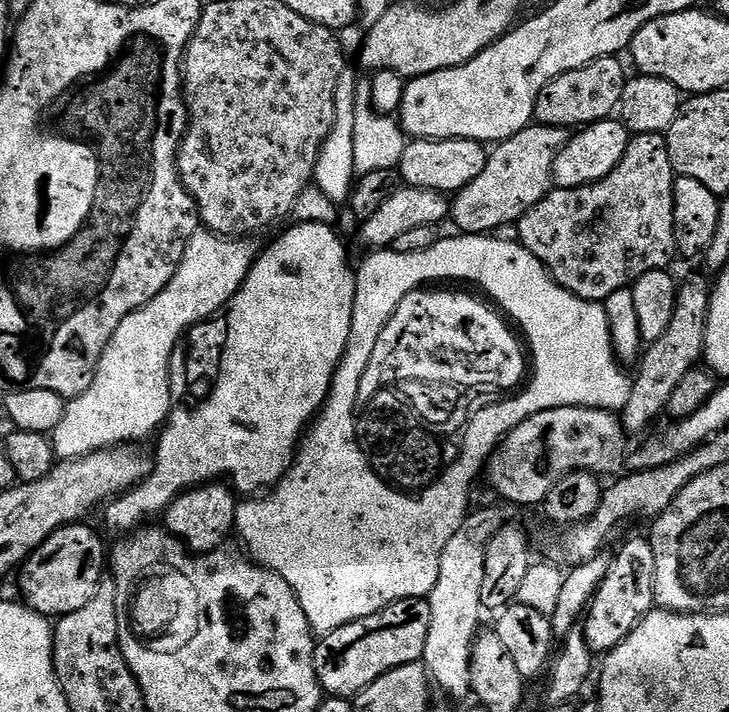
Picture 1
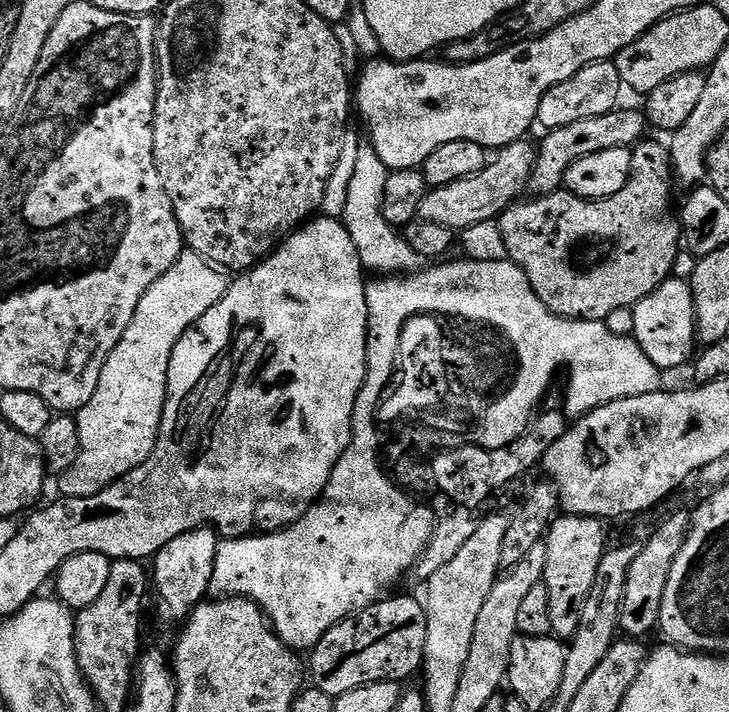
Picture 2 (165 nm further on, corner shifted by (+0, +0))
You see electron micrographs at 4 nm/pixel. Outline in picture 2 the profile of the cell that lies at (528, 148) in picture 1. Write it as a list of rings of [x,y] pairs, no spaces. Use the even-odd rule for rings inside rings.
[[[617,107],[610,114],[601,114],[595,118],[582,118],[570,126],[558,126],[547,133],[544,141],[539,141],[536,150],[534,170],[528,179],[527,191],[533,197],[548,196],[552,192],[561,191],[566,170],[578,162],[578,158],[586,158],[586,154],[599,154],[601,150],[615,148],[632,148],[645,139],[650,125],[647,116],[639,107]],[[532,191],[532,192],[531,192]]]

